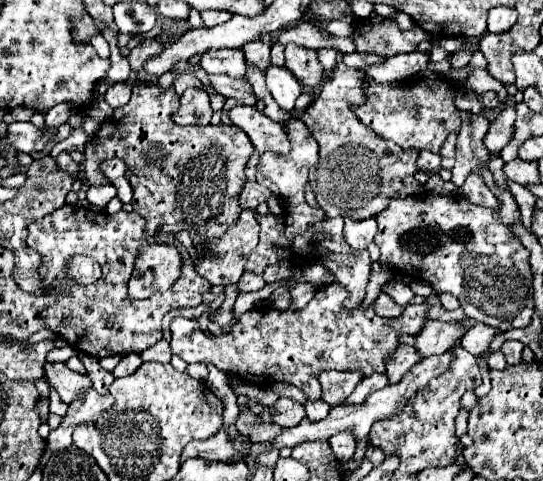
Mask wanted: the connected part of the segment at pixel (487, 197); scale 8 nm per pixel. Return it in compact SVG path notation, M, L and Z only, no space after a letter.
M470 173L470 175L468 175L468 179L466 179L464 185L460 187L460 193L462 193L464 197L468 197L470 201L478 203L478 205L498 209L498 199L496 199L496 195L488 189L488 185L484 183L484 179L482 179L478 173Z

